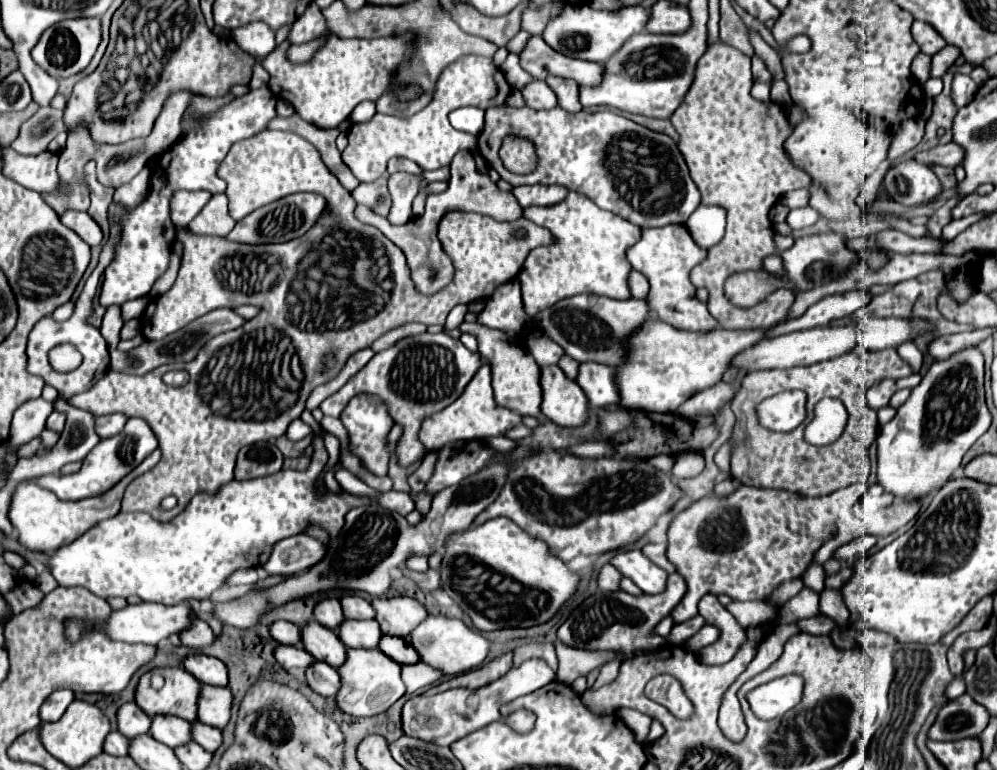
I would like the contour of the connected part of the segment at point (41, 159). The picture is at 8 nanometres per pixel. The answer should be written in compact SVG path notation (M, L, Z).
M12 148L6 150L6 176L16 178L22 186L40 194L52 194L60 190L60 176L56 172L58 156L42 152L38 156L22 156Z

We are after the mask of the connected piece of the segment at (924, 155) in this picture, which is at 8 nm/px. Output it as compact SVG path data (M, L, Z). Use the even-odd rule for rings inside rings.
M950 142L950 144L944 144L944 146L936 146L936 148L930 148L928 152L920 152L916 154L916 158L920 162L926 162L926 164L942 164L942 166L960 166L966 158L966 150L962 146L958 146L956 142Z

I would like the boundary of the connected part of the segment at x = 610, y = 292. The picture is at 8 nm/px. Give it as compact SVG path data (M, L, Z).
M570 192L566 202L558 206L534 206L534 210L524 212L528 220L548 228L554 236L554 244L540 246L528 254L518 274L524 310L530 318L576 294L596 294L614 300L628 300L632 296L628 286L632 266L626 262L624 252L640 238L642 230L636 224L598 208L590 198L576 192Z

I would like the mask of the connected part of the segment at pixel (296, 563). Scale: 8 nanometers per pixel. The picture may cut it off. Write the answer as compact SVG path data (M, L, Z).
M306 534L290 536L274 544L274 550L262 568L274 576L300 574L306 566L312 566L322 558L322 550L326 548L318 540L306 538Z

